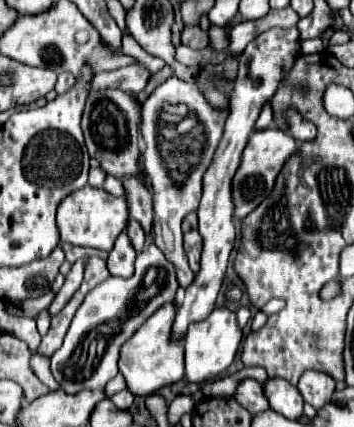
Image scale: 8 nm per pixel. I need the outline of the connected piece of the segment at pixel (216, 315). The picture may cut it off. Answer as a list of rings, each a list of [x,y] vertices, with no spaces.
[[[227,306],[223,308],[215,308],[209,318],[201,320],[201,322],[193,322],[193,326],[189,326],[187,330],[187,338],[185,338],[185,376],[189,382],[207,382],[217,378],[221,372],[225,372],[231,362],[235,360],[235,354],[239,350],[243,332],[237,324],[237,316],[233,310],[229,310]]]

